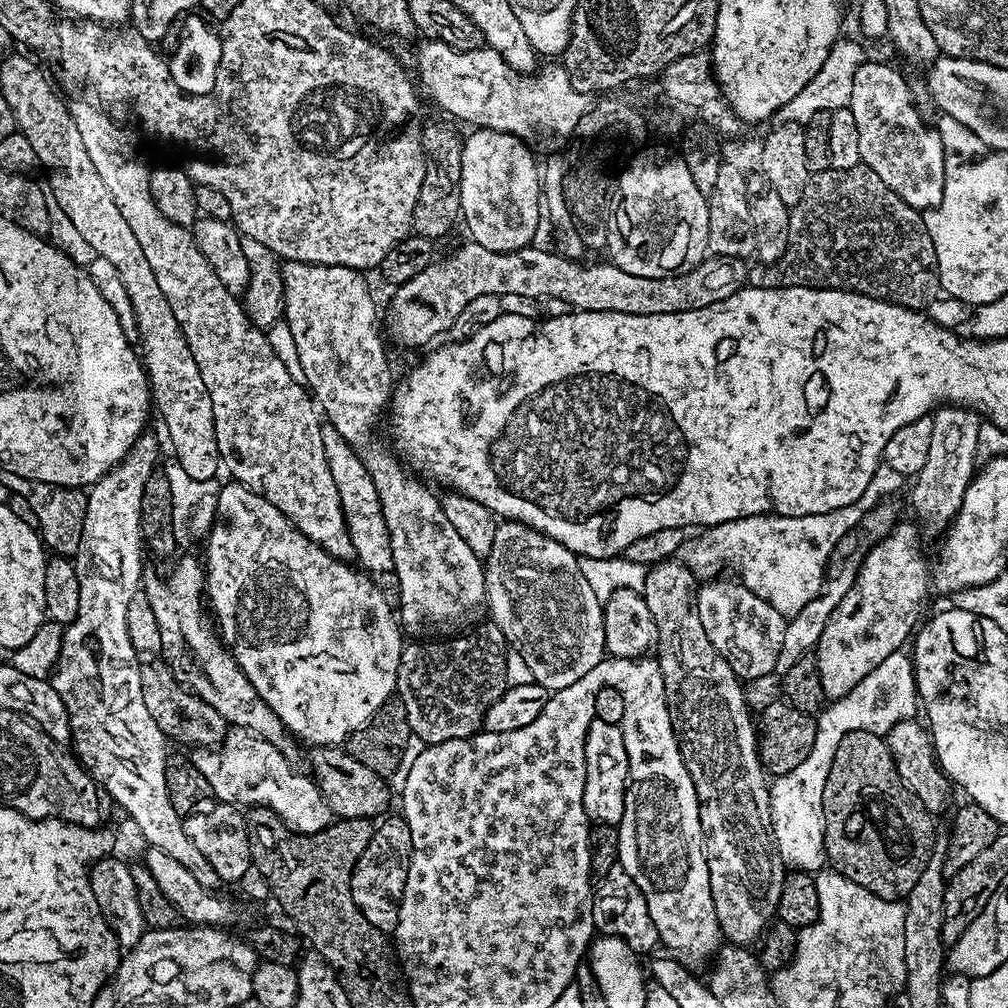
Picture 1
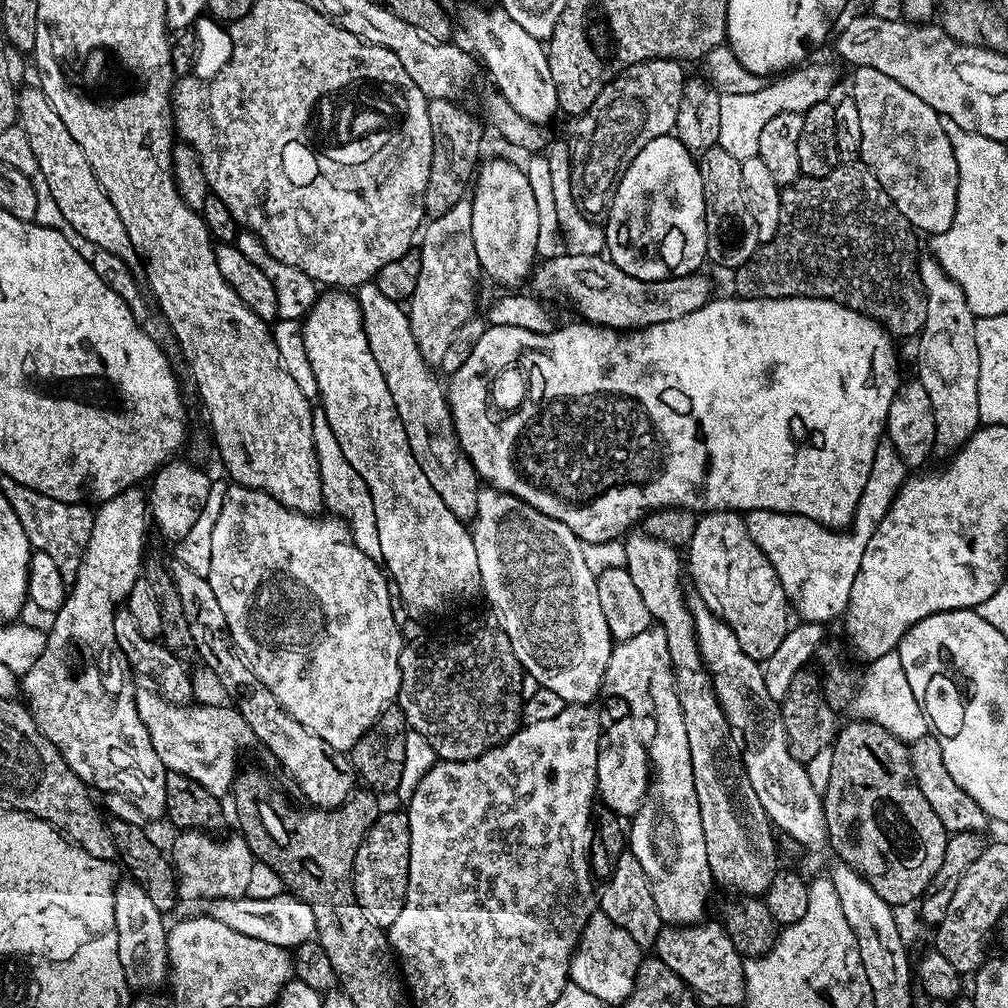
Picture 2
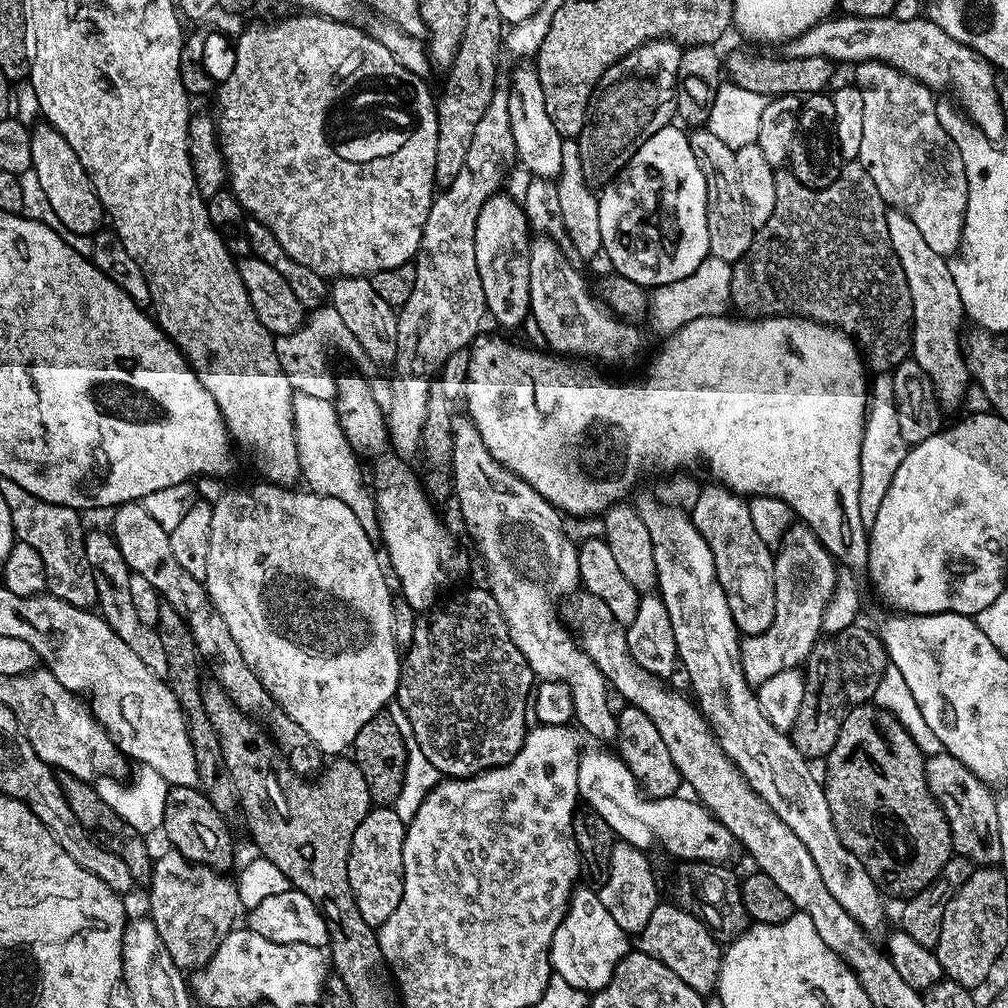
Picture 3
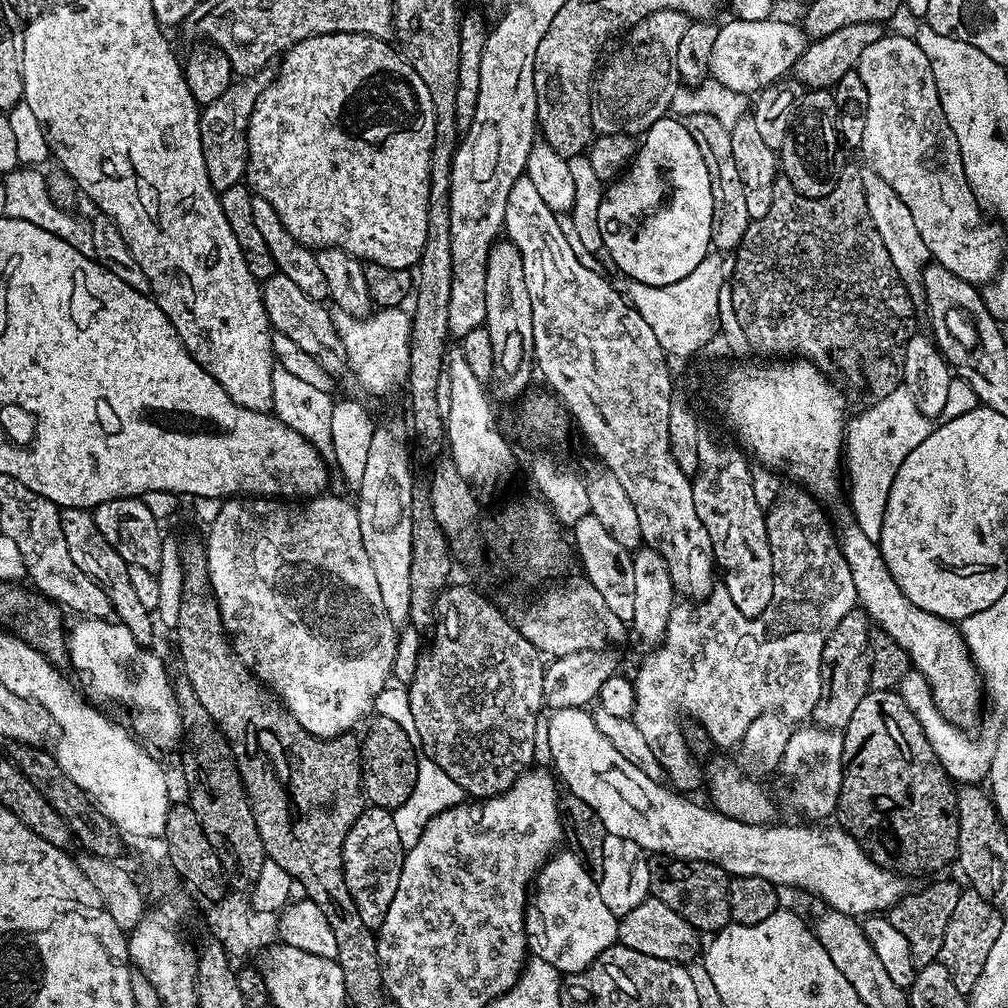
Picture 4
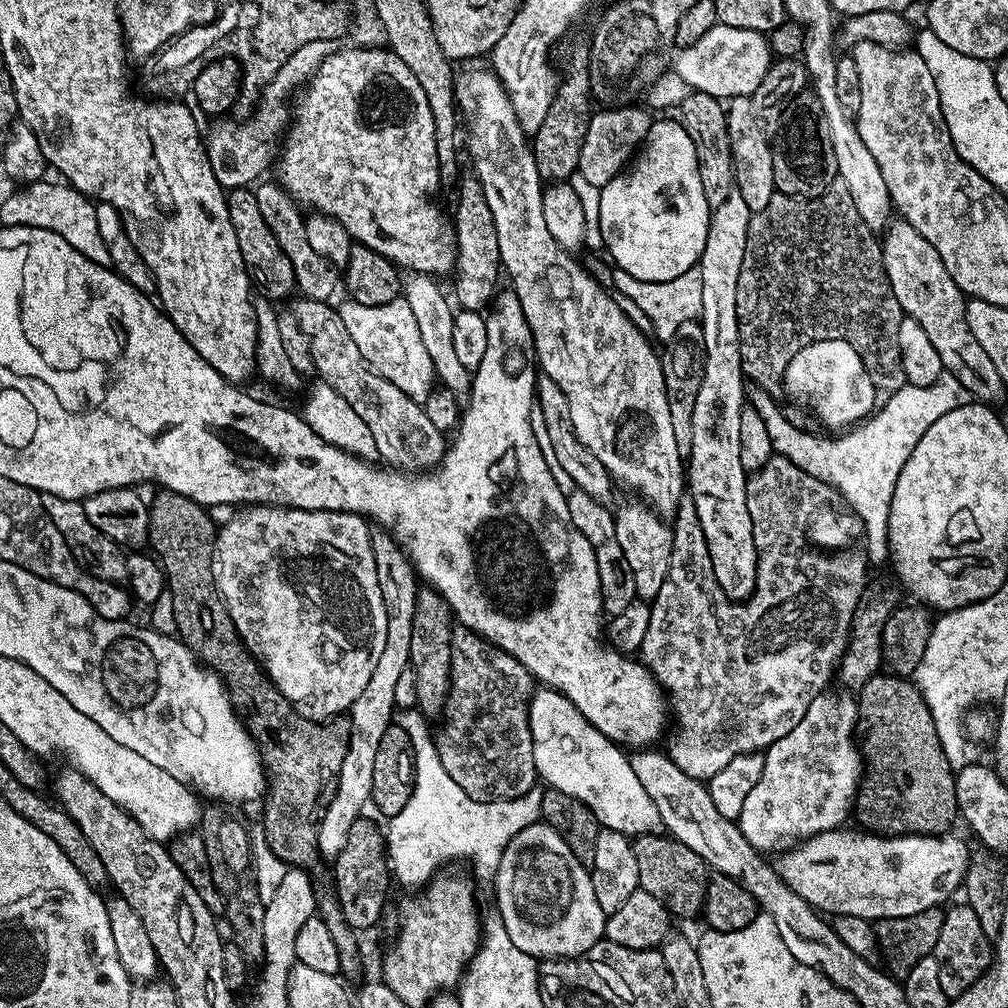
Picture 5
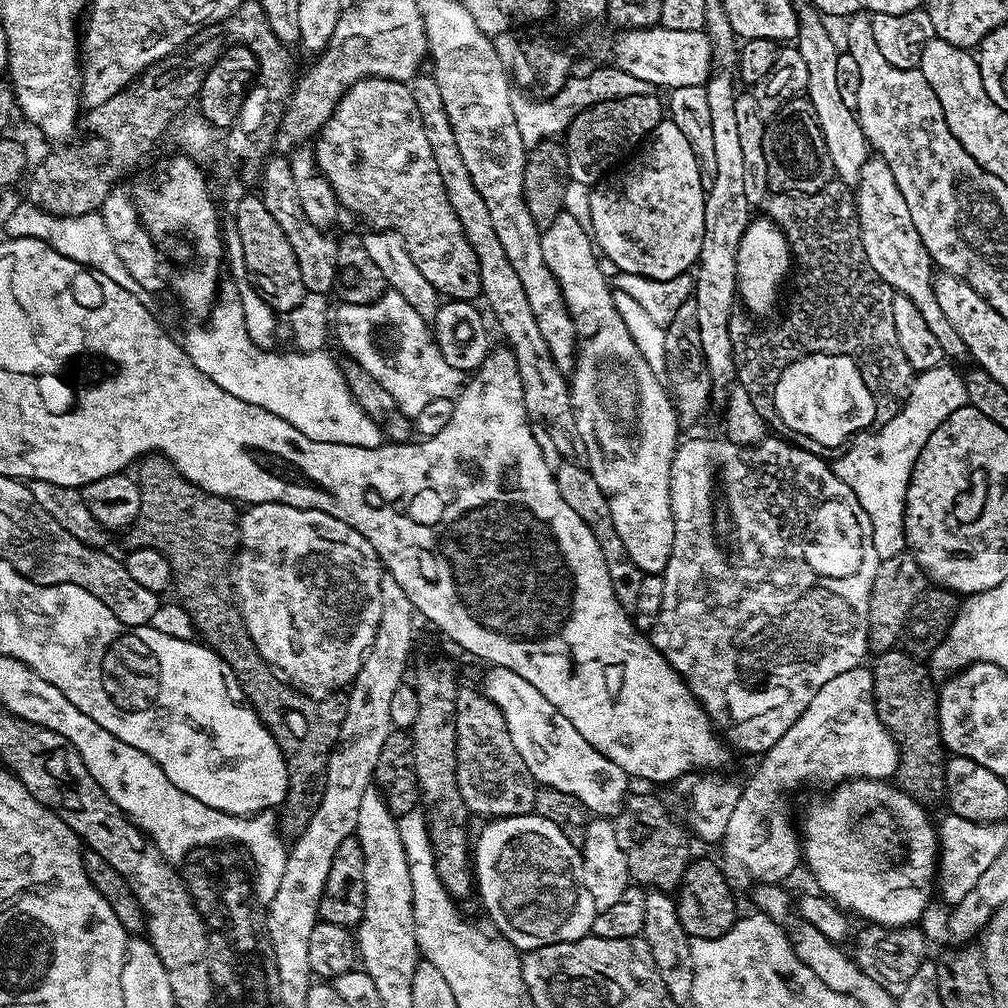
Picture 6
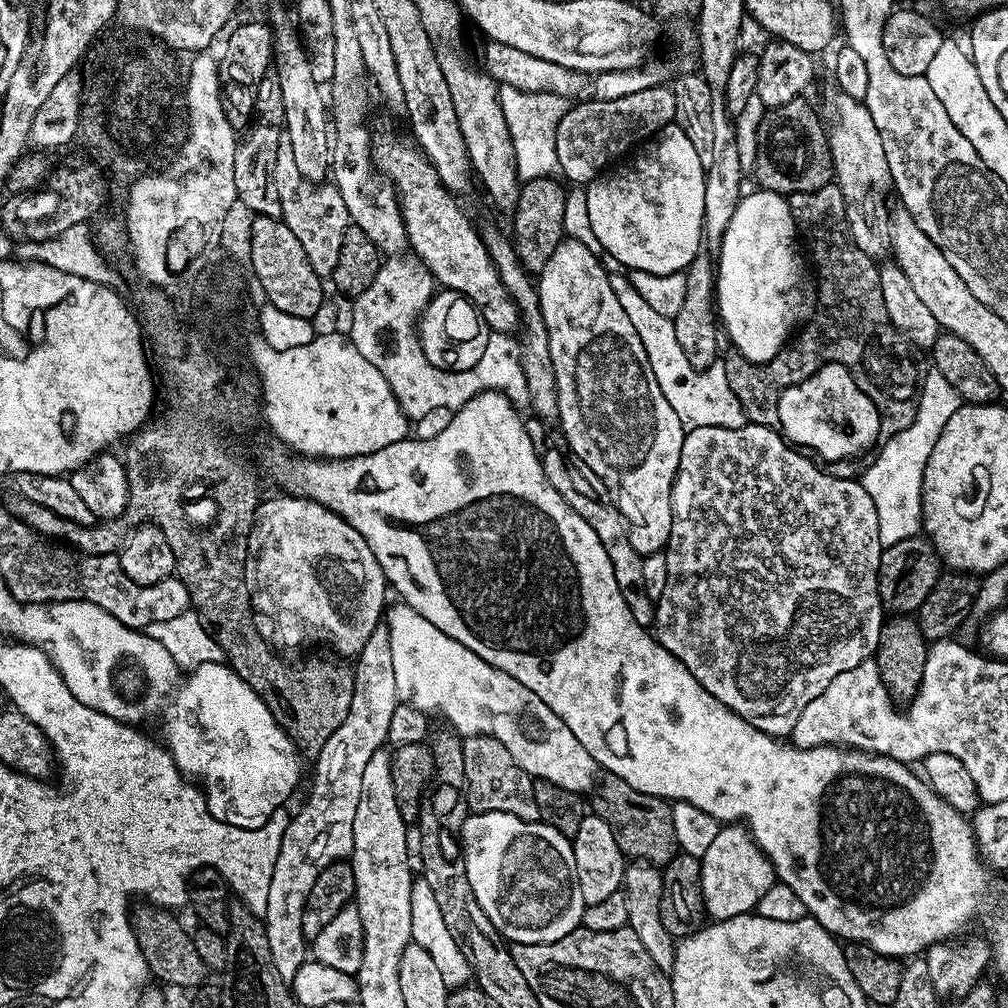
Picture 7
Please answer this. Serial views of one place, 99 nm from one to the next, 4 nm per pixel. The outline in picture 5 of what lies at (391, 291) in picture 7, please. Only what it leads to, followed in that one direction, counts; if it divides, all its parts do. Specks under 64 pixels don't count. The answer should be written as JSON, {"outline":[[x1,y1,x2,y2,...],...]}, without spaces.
{"outline":[[402,298,386,302,386,306,344,302,344,305,339,305,338,311,368,367,394,383,410,398,424,402,433,392,437,376,435,367,426,363,422,334,418,334,418,322,414,322,414,314,408,303]]}

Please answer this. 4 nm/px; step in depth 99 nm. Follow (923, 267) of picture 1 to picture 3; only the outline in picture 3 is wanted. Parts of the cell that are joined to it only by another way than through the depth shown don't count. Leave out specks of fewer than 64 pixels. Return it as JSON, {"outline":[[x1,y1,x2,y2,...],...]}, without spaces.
{"outline":[[859,162,845,163,840,169,838,178,825,188,808,188,787,167,776,169,776,193,774,194,774,214,761,228,755,229,750,246,742,258,732,264,730,278,732,294,731,307,740,312,744,318,763,318,766,316,804,316,807,320,816,320,819,324,830,324,852,337,861,349,866,350,866,364,869,369,877,368,880,374,888,374,897,368,904,360,909,359,912,350,912,299,910,286,906,286,906,274,902,274,902,262,898,262,898,254,894,254,894,246,888,233,888,212,878,186,874,186,874,178]]}

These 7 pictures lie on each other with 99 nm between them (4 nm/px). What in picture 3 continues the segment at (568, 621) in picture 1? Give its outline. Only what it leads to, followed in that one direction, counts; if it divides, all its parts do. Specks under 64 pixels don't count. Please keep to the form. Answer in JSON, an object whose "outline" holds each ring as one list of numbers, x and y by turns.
{"outline":[[460,416,455,417,452,423,452,463,450,471,452,473,453,479,453,495,455,500,458,500,461,516,464,518,465,522,468,523,468,526,472,530,472,534,479,548,482,550,484,560,488,566,488,576,490,579,492,579,492,584,490,583,490,591,492,593,492,597,496,602,498,602,499,610,503,615,504,621,507,622,507,626,510,630,511,641,514,642,518,650,522,651,523,657,526,658,533,675,537,679,547,683,562,683,567,685,568,688,572,689,572,701,574,702,574,720,575,723,579,725,579,727,583,729,585,733,588,731,589,734,592,735,596,740,615,741,618,736,616,731,617,716,610,714,609,711,606,710,606,700,610,685,600,670,597,668,596,664,594,664,593,660,591,660,585,653,584,649,582,649,581,645,576,643,573,633,571,632,571,636,571,634,564,627,562,627,560,618,556,612,556,602,560,601,562,598,568,595,568,597,575,595,579,589,579,586,581,585,582,581,580,579,579,547,577,546,577,543,573,543,571,538,568,536,564,528,564,524,561,520,563,517,561,516,559,509,556,509,551,503,549,503,548,500,542,498,542,496,538,494,538,492,534,490,534,488,530,486,529,483,526,483,524,479,514,474,509,470,509,468,502,466,500,462,494,459,492,454,489,452,489,448,485,446,484,442,482,442,482,436,478,434,478,430,475,424,469,417,463,417,464,418,460,418]]}

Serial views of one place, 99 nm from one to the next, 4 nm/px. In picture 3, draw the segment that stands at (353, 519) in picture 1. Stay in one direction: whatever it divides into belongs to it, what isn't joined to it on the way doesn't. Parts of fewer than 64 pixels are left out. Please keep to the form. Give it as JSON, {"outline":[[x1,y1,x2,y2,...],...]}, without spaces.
{"outline":[[293,391,292,405,296,411,296,441,300,454,302,480,307,491,317,492,326,498,338,498,354,510,354,518,362,522,362,530,375,537,379,531,376,514,376,497,364,485,364,472,360,469,358,453,342,430,340,416,336,413,335,403,331,400,314,398,313,395]]}

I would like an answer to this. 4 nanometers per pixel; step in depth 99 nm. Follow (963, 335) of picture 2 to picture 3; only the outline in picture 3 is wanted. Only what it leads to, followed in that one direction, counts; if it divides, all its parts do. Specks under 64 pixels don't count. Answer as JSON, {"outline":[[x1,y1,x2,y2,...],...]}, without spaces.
{"outline":[[892,210,888,212,888,233,890,234,890,242,894,246,894,254,898,254,898,262,902,262,902,274,906,274,906,286,910,286,910,298,912,299,912,350,910,353,911,359,914,359,922,366,922,370,926,370,928,380,931,381,936,391,936,399,940,402,941,409,948,410,948,408,956,408,965,403,965,396,968,392,970,385,970,373,968,370,968,362,966,359,966,348,962,343,962,334,960,338,960,327,966,324,966,313,962,302,960,301,960,295,958,294,958,286,956,285,956,279,952,273,949,261,943,256,934,254,934,250,930,250,930,246,926,243,926,238,922,238,921,232,918,230,918,226,914,226,914,222,910,222,910,218,904,212,899,210]]}

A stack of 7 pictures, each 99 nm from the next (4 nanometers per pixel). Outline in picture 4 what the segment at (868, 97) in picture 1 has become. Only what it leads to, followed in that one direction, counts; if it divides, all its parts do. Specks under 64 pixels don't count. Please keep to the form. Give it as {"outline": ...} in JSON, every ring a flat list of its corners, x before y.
{"outline":[[885,34,878,38,878,42,862,50,862,58,857,62,855,71,859,72,870,98,870,114,866,114,866,131,859,146,859,151,864,152,868,159,867,167,890,182,894,194,898,194,898,198,902,198,910,209,914,226,918,226,918,234,922,234,922,242,926,242,929,257,935,263,941,264,950,270,950,274,962,278,967,284,991,284,1002,267,1000,240,995,230,984,224,982,205,966,178,958,138,954,138,954,130,950,130,950,122,946,122,946,114,942,114,938,86,934,86,932,61,922,54,911,35]]}

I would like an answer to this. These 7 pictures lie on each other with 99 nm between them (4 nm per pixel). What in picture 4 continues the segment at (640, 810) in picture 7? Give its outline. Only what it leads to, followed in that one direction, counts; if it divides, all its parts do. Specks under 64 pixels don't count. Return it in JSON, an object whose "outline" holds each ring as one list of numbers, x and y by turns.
{"outline":[[653,855,649,859,650,893,657,896,674,914,686,918,697,933,715,934,732,920,728,901,728,873,705,860,674,860,670,856]]}

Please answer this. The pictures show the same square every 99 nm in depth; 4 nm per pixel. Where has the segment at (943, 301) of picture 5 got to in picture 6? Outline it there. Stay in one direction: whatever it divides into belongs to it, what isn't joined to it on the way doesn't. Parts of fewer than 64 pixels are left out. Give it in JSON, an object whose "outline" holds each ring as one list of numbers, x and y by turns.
{"outline":[[869,155,868,161,860,171,860,183,855,185,856,216,860,220,860,237,866,250,866,258,870,266,892,287,893,293,910,298,922,318,926,318,926,326,938,338,945,357,964,356,966,349,962,338,958,338,958,330,950,326,950,318,942,314,934,294,934,265,926,246,922,246,922,238,918,230,914,230,914,218,910,218,910,209,906,207,906,198,902,198,902,190,894,182,894,174,890,174,890,166,880,156]]}

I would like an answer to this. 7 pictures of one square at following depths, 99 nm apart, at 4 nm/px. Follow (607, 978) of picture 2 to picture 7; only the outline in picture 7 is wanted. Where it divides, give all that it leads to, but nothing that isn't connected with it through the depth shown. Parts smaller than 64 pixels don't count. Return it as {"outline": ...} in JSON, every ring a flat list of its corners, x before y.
{"outline":[[480,810,477,814,469,814,464,820,464,825,460,831,460,846,464,849,464,861,466,862,466,878,470,878,470,890,474,890,474,898,478,906,490,918,492,925,500,932,505,941,512,944,545,944,546,942,558,942,558,938,566,938,574,929,581,927,586,907,582,898,582,890,578,886,578,870,574,866,574,850,572,841,567,836,563,836,554,826,537,822,534,820,520,820,509,812,498,812,495,810]]}

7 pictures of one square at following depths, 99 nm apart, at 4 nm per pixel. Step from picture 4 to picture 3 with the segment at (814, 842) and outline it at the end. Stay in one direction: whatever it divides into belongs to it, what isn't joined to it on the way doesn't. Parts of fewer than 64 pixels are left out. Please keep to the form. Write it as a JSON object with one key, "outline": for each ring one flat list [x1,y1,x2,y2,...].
{"outline":[[585,751,581,755,578,790,580,800,606,818,606,826,610,826,613,836,636,848,651,850,655,844,661,844,670,855,688,860,684,862,710,864,728,862,732,851,738,848,730,830,695,799,683,800,680,794,646,798,640,781,613,753,611,756,608,752]]}

